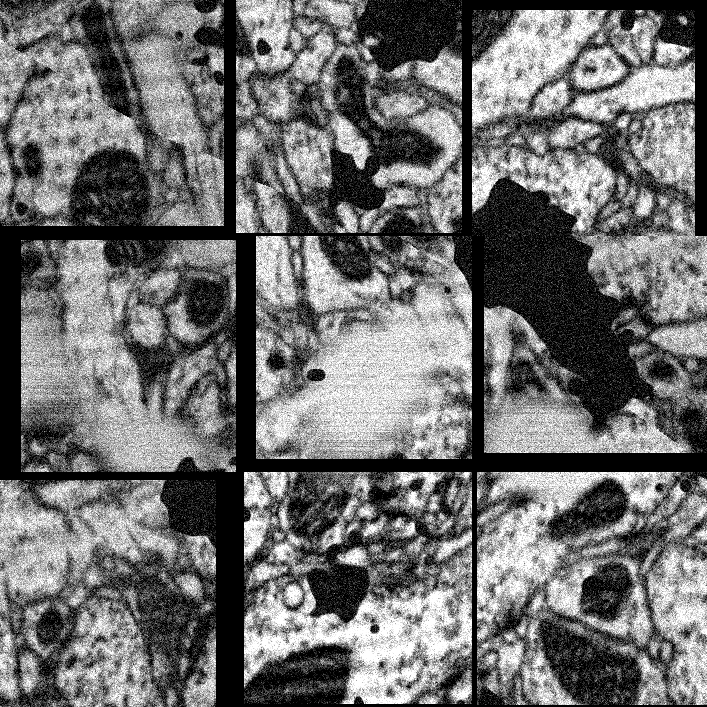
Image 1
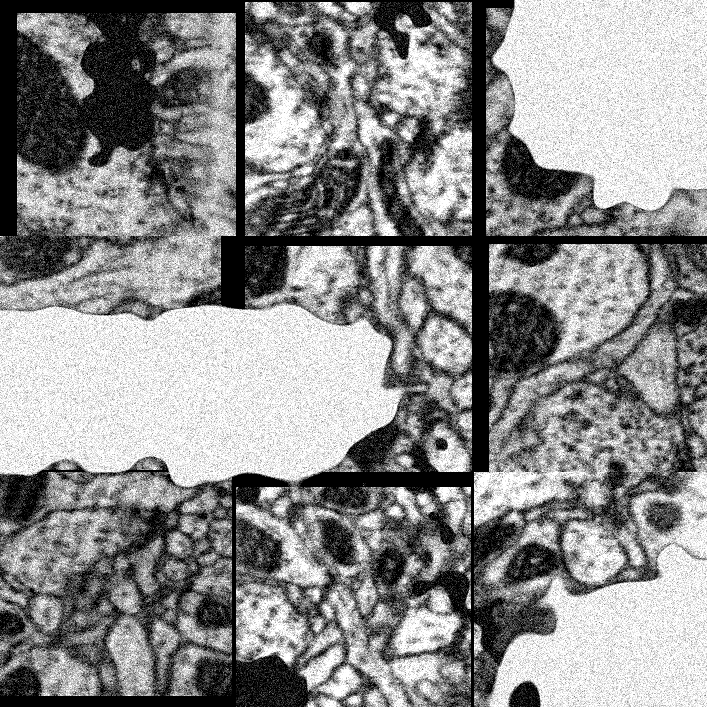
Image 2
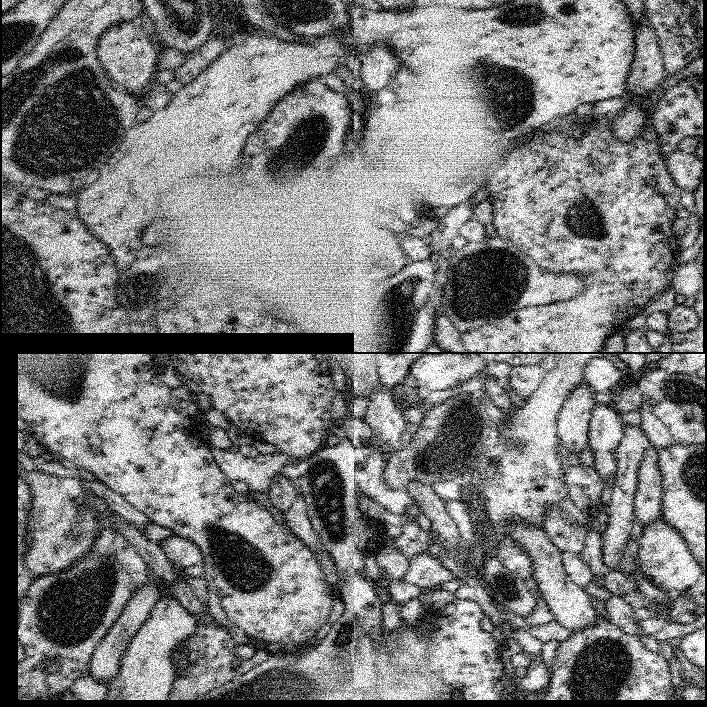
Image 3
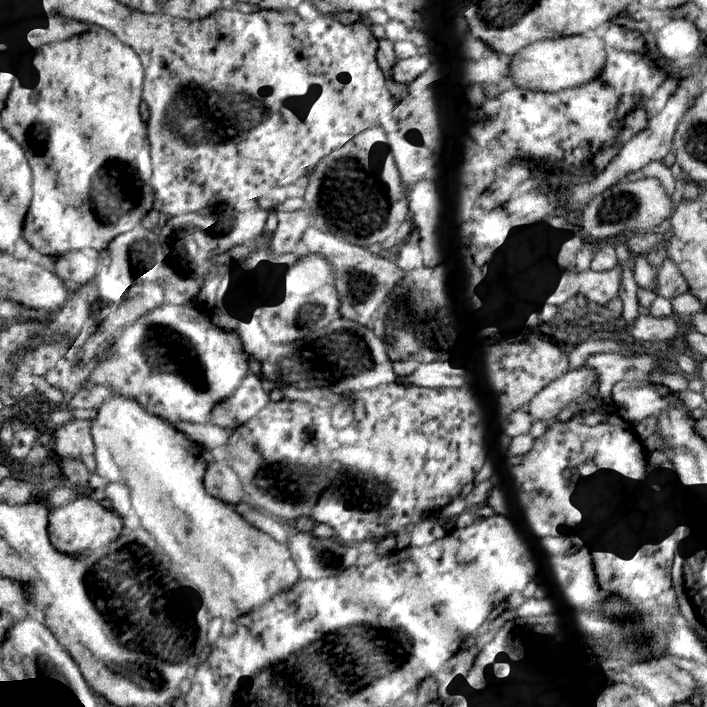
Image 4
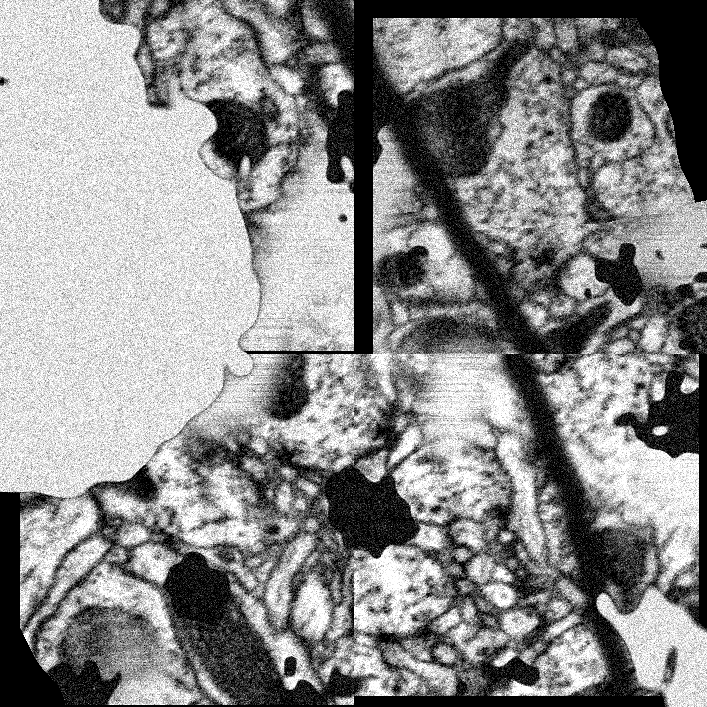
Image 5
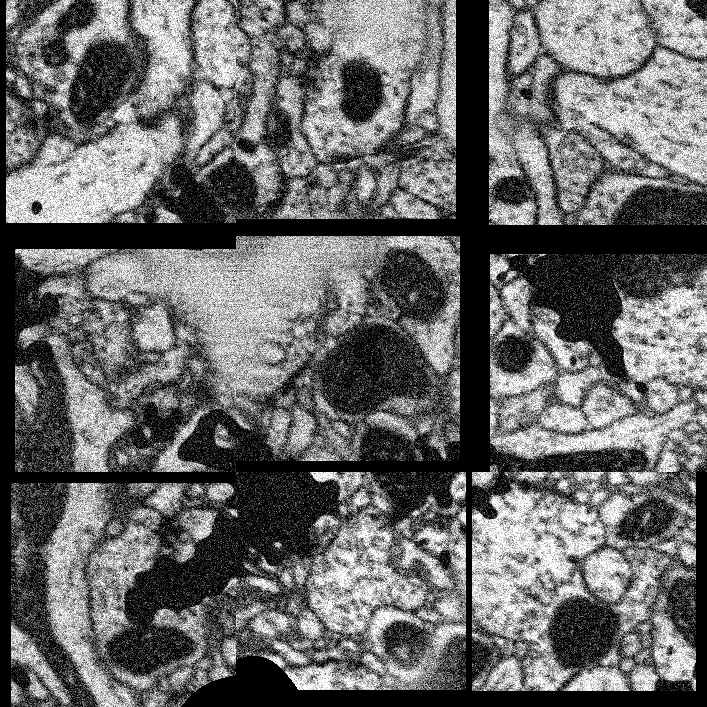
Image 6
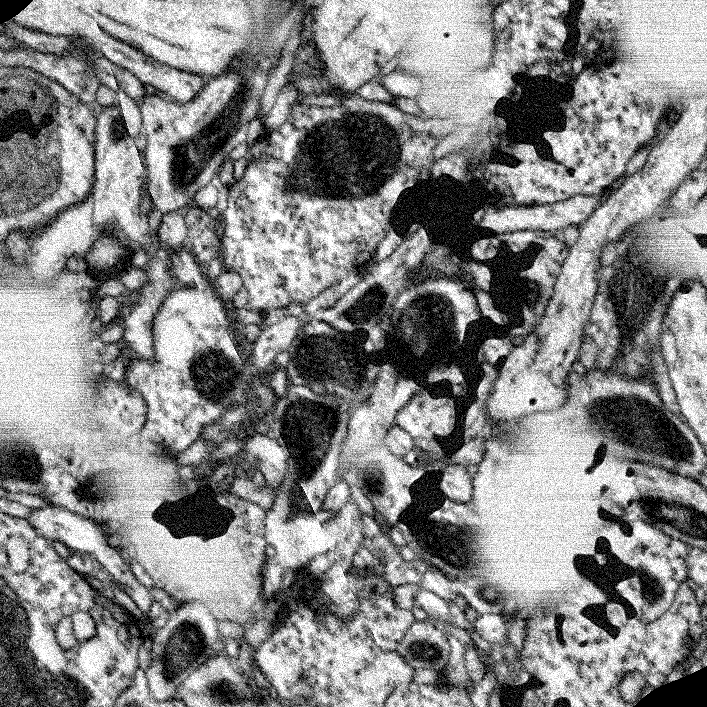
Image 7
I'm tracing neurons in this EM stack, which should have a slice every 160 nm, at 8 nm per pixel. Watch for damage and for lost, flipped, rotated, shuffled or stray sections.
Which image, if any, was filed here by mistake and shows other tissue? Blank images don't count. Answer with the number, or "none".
none

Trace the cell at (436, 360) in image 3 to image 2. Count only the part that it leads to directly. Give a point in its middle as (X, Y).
(420, 630)

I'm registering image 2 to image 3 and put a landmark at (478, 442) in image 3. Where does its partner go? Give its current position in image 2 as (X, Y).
(6, 661)

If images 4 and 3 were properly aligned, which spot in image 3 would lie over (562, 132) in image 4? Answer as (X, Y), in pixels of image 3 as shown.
(595, 546)

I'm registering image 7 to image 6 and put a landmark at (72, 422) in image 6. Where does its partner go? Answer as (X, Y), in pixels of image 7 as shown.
(84, 217)

